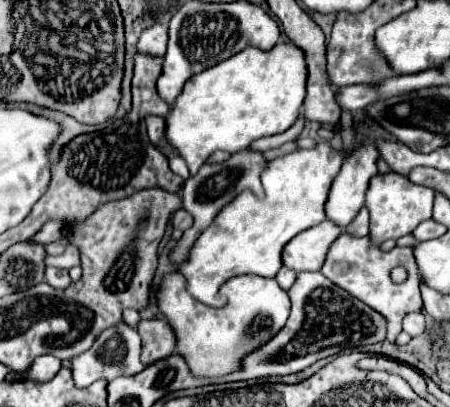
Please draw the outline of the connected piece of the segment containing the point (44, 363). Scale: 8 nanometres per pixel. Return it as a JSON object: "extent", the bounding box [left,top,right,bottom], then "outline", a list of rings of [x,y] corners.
{"extent":[24,356,60,382],"outline":[[[39,356],[32,364],[32,370],[28,370],[24,374],[24,378],[34,378],[38,382],[50,380],[52,376],[56,376],[56,372],[60,370],[60,360],[56,356]]]}

